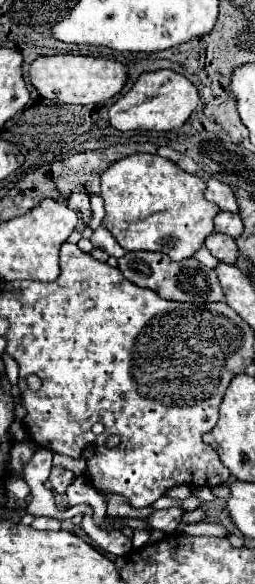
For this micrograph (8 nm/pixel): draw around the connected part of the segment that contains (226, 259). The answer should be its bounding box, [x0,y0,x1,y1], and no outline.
[206,233,238,265]

